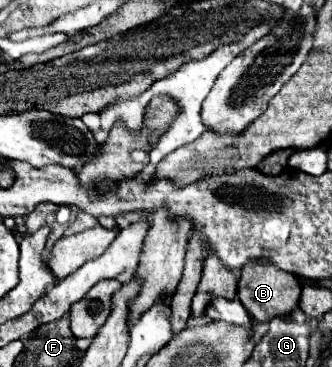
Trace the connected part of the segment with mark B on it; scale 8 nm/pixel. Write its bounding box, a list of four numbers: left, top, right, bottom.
[238,262,302,322]

